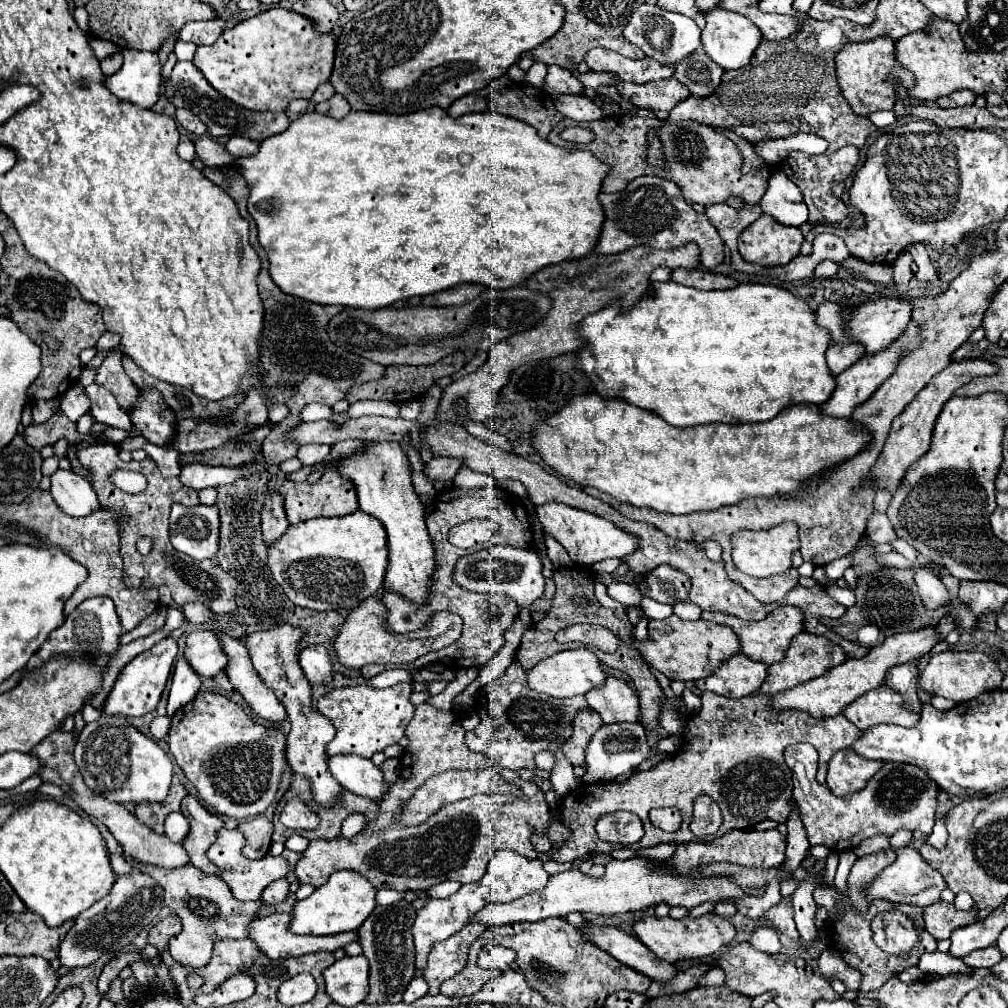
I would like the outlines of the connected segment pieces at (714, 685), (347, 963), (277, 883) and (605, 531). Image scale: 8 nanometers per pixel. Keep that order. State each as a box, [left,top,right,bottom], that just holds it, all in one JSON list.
[[694,654,768,698],[324,956,368,1006],[260,878,288,904],[538,502,638,566]]

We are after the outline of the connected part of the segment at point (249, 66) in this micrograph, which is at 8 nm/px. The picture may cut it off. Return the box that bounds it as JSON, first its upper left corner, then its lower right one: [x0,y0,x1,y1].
[192,8,334,112]

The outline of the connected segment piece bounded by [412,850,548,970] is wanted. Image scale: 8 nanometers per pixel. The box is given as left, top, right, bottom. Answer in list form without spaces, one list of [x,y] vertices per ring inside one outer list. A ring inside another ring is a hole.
[[[510,850],[496,852],[494,858],[490,860],[488,870],[482,876],[482,880],[462,886],[456,894],[452,894],[444,900],[430,900],[424,908],[418,910],[416,920],[414,920],[414,928],[412,928],[414,946],[416,946],[416,968],[418,970],[426,968],[426,956],[428,956],[430,948],[436,942],[446,940],[448,936],[462,930],[470,922],[472,914],[482,910],[486,904],[516,900],[516,898],[520,898],[532,890],[540,890],[546,884],[546,880],[548,880],[548,874],[542,868],[542,860],[538,860],[538,858],[528,860],[528,858],[524,858],[516,852],[510,852]]]

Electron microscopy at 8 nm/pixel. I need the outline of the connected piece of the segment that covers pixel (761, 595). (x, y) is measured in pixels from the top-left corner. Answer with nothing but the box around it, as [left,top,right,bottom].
[740,568,798,602]

